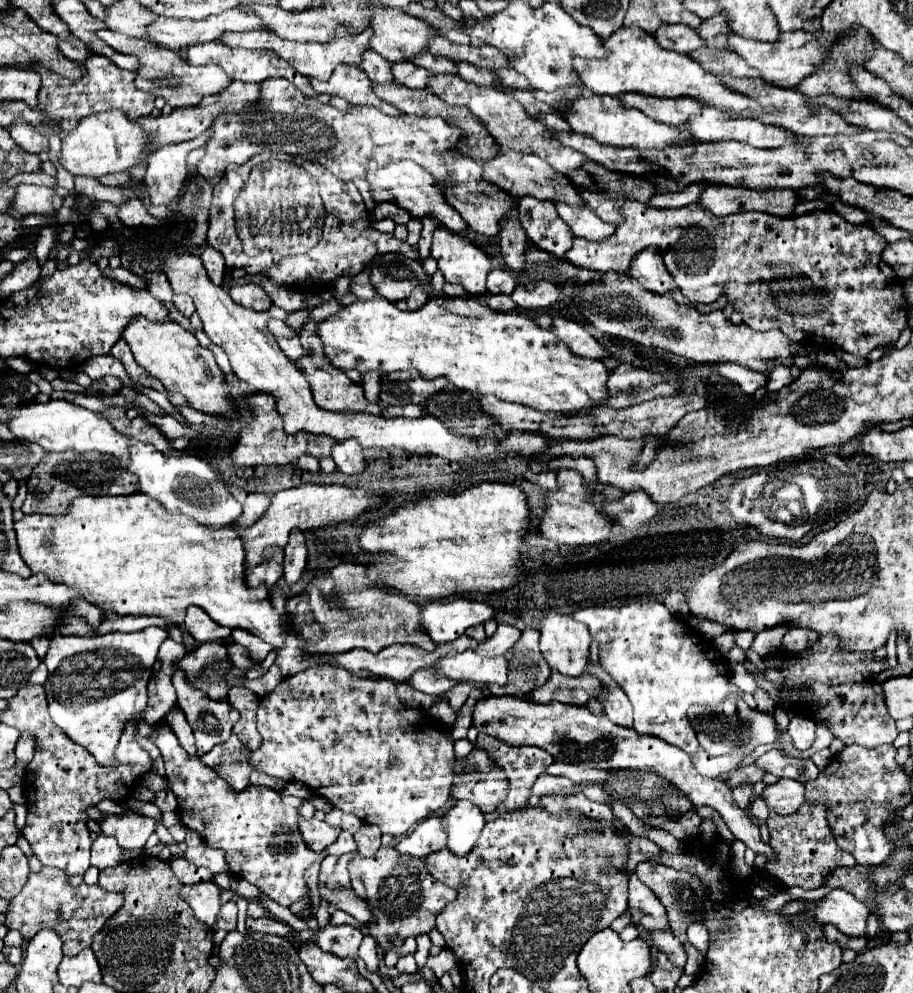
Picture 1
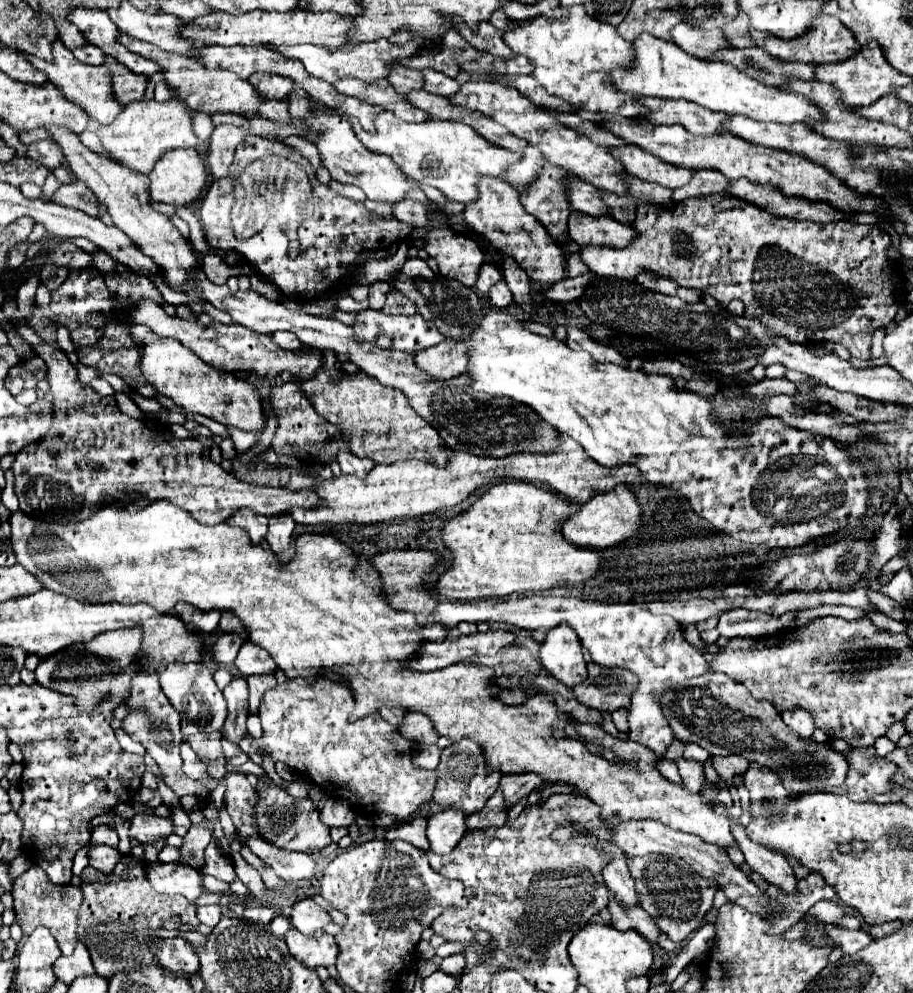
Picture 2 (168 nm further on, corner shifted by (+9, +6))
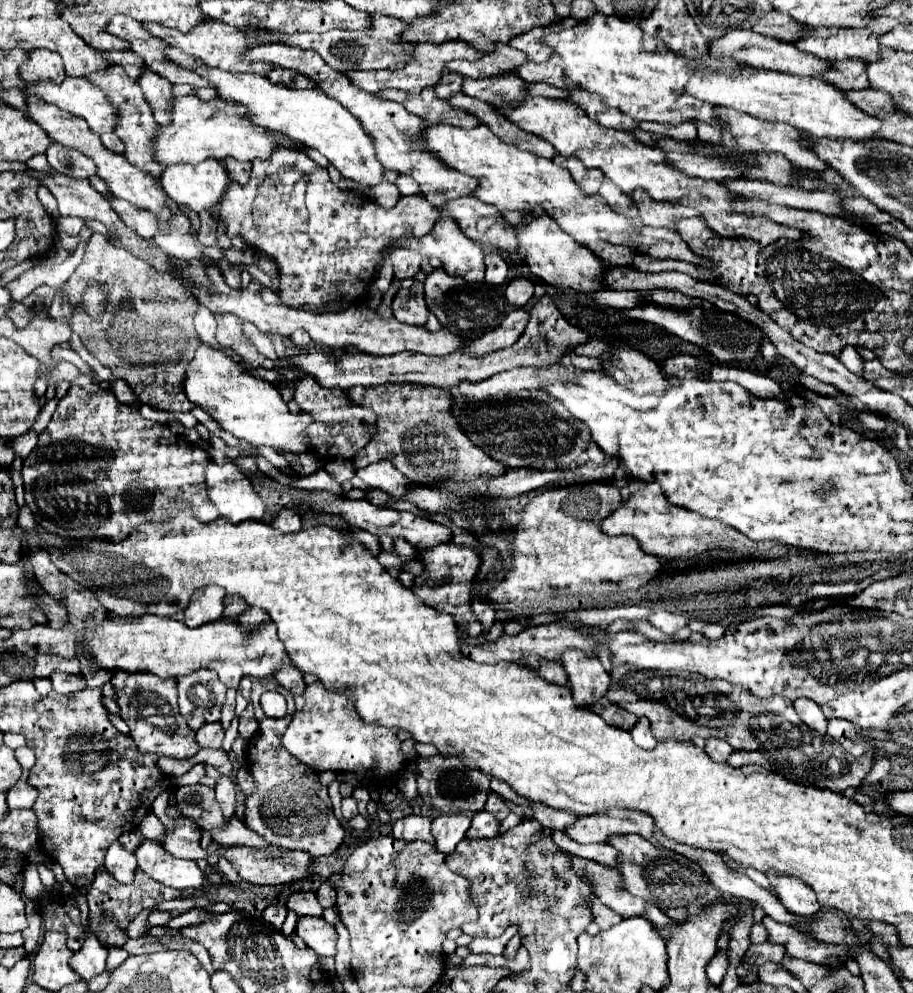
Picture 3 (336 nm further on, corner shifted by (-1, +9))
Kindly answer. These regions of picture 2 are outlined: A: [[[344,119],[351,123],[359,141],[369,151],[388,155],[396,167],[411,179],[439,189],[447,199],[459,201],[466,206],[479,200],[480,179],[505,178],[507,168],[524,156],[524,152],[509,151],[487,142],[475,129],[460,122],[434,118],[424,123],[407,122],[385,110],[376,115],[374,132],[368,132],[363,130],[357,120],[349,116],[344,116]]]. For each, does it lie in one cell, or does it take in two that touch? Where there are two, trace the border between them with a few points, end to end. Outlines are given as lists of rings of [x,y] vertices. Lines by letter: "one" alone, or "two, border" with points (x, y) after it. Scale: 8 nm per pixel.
A: one

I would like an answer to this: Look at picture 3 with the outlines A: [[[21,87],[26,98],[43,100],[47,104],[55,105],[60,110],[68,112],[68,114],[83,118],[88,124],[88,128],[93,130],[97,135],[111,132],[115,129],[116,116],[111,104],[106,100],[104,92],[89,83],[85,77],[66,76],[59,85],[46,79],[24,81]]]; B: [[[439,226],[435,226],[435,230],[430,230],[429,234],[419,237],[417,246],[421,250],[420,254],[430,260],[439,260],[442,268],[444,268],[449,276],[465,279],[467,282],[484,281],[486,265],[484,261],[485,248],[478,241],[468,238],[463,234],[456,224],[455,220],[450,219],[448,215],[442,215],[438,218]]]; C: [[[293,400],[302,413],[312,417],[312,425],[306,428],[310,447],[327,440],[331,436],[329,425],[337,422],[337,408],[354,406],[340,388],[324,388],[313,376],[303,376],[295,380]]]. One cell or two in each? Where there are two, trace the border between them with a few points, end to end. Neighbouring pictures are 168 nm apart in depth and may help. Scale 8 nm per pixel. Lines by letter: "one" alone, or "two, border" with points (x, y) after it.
A: one
B: one
C: one

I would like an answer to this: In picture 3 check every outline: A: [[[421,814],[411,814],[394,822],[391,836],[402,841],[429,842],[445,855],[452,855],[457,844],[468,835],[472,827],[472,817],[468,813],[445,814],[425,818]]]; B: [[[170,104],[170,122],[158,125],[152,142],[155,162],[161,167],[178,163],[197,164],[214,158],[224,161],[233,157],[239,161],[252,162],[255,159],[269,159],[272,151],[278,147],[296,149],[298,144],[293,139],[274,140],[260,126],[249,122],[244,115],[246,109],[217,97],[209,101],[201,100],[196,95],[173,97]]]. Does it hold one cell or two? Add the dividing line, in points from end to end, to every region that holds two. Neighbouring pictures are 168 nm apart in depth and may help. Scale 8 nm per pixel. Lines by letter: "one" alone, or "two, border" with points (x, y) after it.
A: two, border (433, 816), (431, 819), (431, 832), (434, 844)
B: one

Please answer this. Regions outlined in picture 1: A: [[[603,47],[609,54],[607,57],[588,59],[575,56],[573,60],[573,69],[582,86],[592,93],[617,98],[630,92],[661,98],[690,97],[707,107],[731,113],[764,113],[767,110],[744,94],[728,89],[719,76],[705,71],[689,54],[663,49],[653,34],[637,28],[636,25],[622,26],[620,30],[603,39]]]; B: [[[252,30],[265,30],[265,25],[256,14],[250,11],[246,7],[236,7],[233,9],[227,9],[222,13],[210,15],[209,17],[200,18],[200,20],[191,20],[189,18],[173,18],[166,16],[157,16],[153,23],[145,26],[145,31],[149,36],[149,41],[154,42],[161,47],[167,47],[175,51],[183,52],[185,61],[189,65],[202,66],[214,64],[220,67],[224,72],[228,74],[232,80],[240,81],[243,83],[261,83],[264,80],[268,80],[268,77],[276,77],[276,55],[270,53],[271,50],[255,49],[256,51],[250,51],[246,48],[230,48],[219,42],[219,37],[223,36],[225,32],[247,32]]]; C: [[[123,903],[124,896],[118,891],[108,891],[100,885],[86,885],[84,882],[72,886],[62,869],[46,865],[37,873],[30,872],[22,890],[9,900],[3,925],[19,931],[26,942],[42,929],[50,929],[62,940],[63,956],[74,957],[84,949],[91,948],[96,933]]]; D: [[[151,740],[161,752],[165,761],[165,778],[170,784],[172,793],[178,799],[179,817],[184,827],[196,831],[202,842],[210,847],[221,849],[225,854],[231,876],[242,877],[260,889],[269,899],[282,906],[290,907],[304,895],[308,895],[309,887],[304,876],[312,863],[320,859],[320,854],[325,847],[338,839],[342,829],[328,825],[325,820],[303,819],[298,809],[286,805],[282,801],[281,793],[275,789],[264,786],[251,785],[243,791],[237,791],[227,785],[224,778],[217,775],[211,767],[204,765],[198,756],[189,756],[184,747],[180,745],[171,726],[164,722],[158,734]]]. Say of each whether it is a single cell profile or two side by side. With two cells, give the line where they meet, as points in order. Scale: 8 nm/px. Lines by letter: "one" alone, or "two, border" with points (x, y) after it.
A: one
B: two, border (218, 40), (190, 44), (183, 52)
C: one
D: two, border (300, 816), (296, 823), (301, 837), (309, 848), (320, 852)

